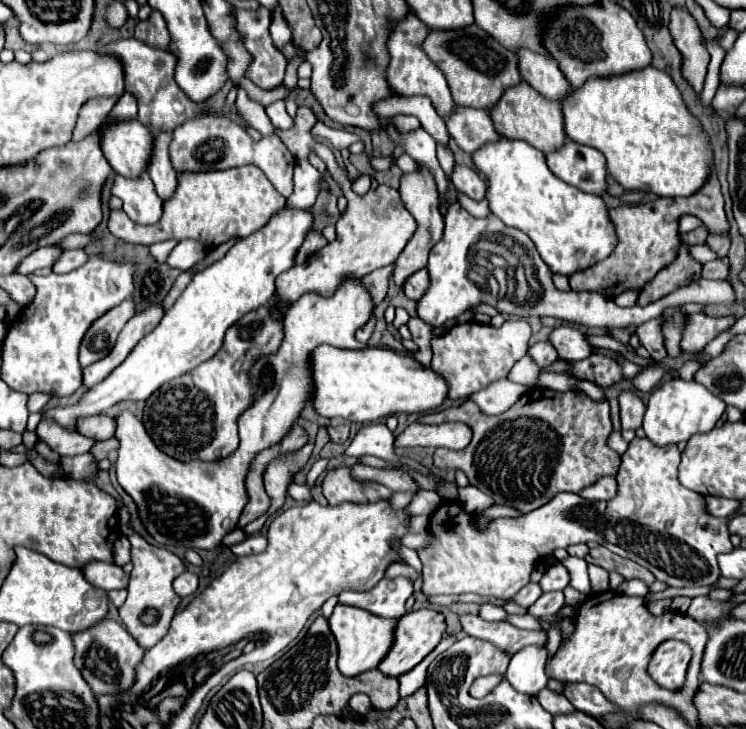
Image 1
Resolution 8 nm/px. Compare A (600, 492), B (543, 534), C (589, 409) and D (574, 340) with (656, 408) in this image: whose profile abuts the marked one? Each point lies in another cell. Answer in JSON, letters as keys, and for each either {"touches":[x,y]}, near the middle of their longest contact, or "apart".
{"A":"apart","B":{"touches":[658,444]},"C":"apart","D":"apart"}

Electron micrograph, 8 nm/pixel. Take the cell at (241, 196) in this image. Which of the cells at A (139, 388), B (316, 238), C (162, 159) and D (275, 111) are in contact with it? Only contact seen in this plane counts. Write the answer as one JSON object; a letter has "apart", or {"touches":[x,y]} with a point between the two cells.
{"A":{"touches":[262,226]},"B":"apart","C":{"touches":[174,190]},"D":"apart"}

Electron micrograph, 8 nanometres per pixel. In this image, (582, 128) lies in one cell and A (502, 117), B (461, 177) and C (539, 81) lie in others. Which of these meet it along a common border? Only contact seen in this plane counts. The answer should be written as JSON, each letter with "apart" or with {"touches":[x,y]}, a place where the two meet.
{"A":{"touches":[563,121]},"B":"apart","C":{"touches":[565,95]}}

